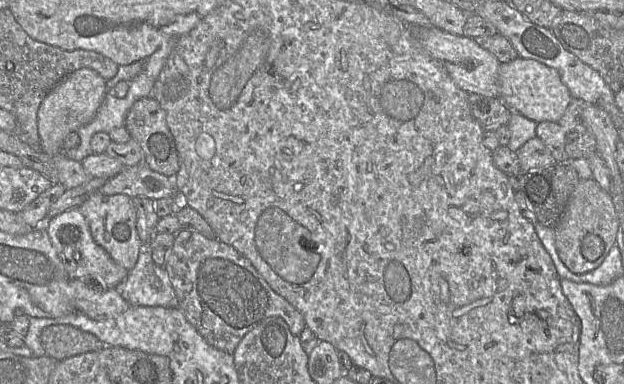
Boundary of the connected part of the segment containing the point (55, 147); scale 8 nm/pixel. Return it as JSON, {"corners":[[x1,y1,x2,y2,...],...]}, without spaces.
{"corners":[[88,68,78,69,59,81,47,94,37,113,37,126,40,149,54,163,59,176,59,183,66,189,78,187,92,179,81,162,69,159,62,152,64,139,82,126,91,122,100,108,106,94,106,80,97,72]]}

